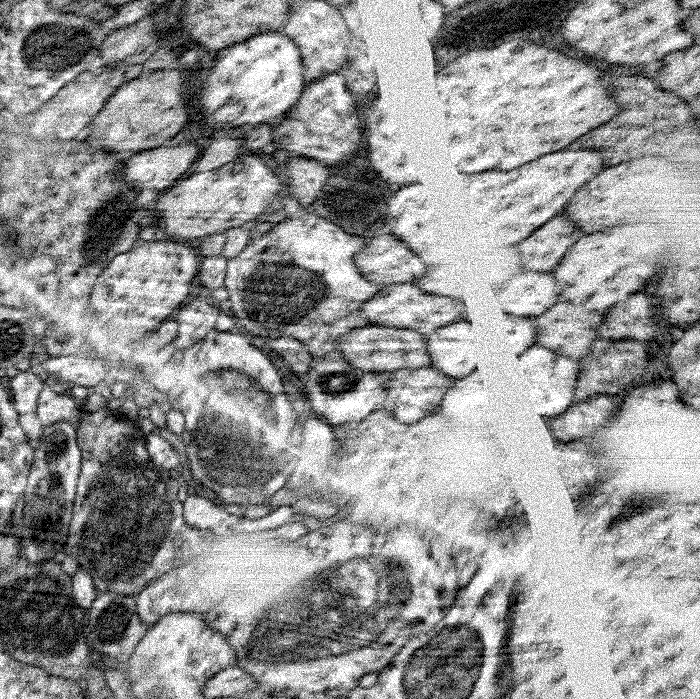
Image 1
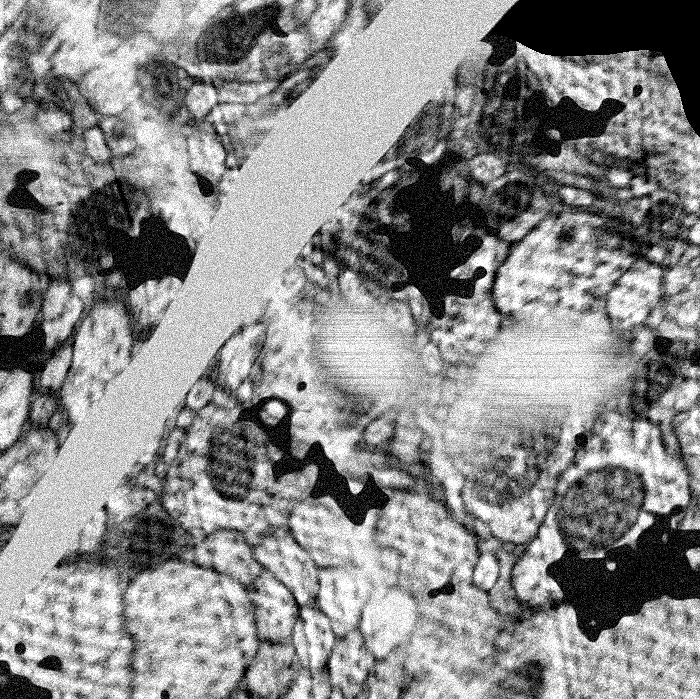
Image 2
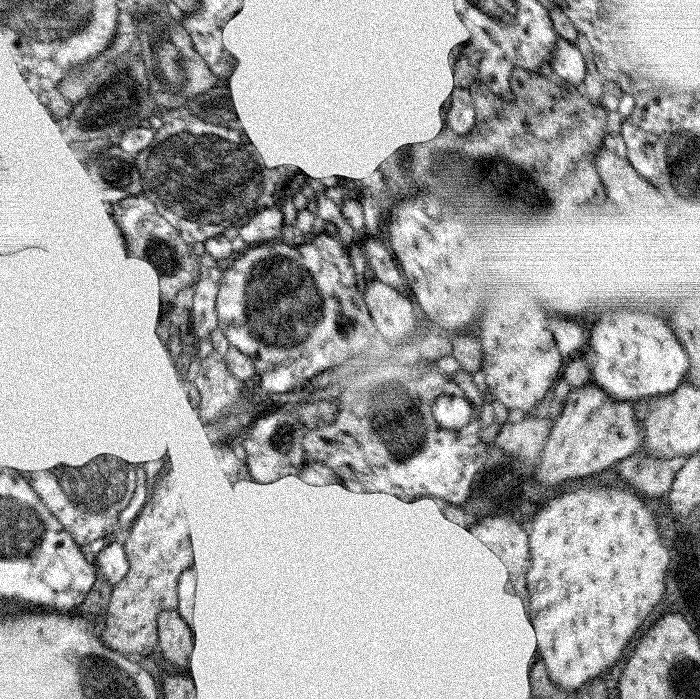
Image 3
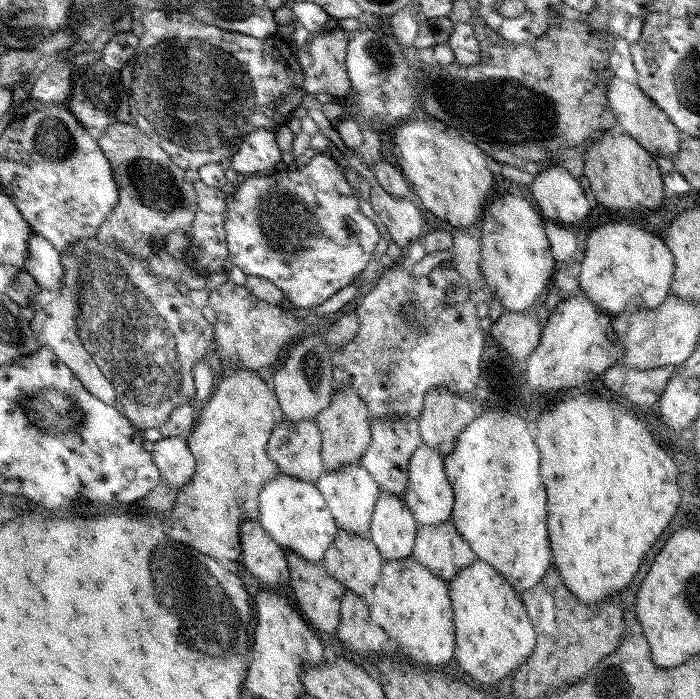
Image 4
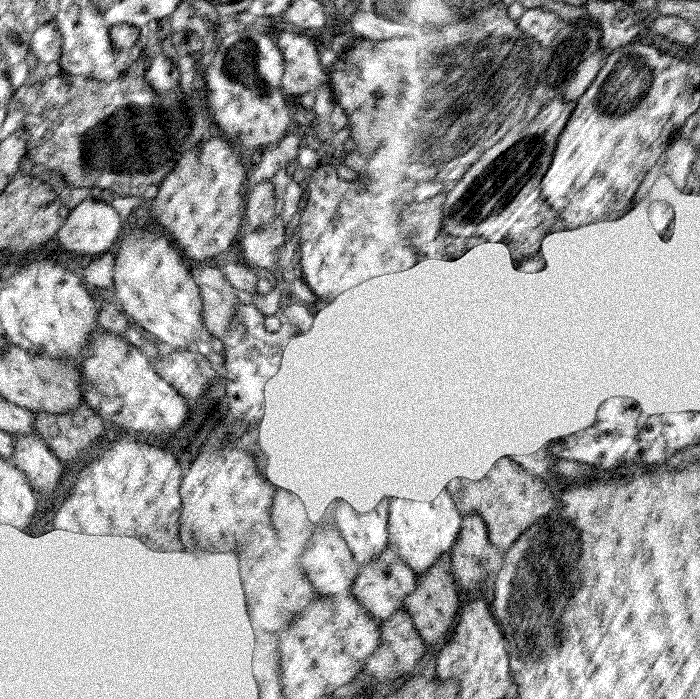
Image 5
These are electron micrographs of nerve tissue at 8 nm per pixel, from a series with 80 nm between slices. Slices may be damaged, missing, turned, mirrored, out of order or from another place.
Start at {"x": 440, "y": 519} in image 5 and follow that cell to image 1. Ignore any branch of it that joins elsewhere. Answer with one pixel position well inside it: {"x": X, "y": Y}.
{"x": 538, "y": 384}

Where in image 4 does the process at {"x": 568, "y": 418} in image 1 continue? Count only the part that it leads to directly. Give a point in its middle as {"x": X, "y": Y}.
{"x": 264, "y": 557}

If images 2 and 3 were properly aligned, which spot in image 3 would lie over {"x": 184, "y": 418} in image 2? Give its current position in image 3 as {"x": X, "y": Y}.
{"x": 457, "y": 362}

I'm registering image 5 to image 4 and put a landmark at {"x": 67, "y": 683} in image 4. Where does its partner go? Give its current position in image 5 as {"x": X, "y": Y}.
{"x": 679, "y": 652}

